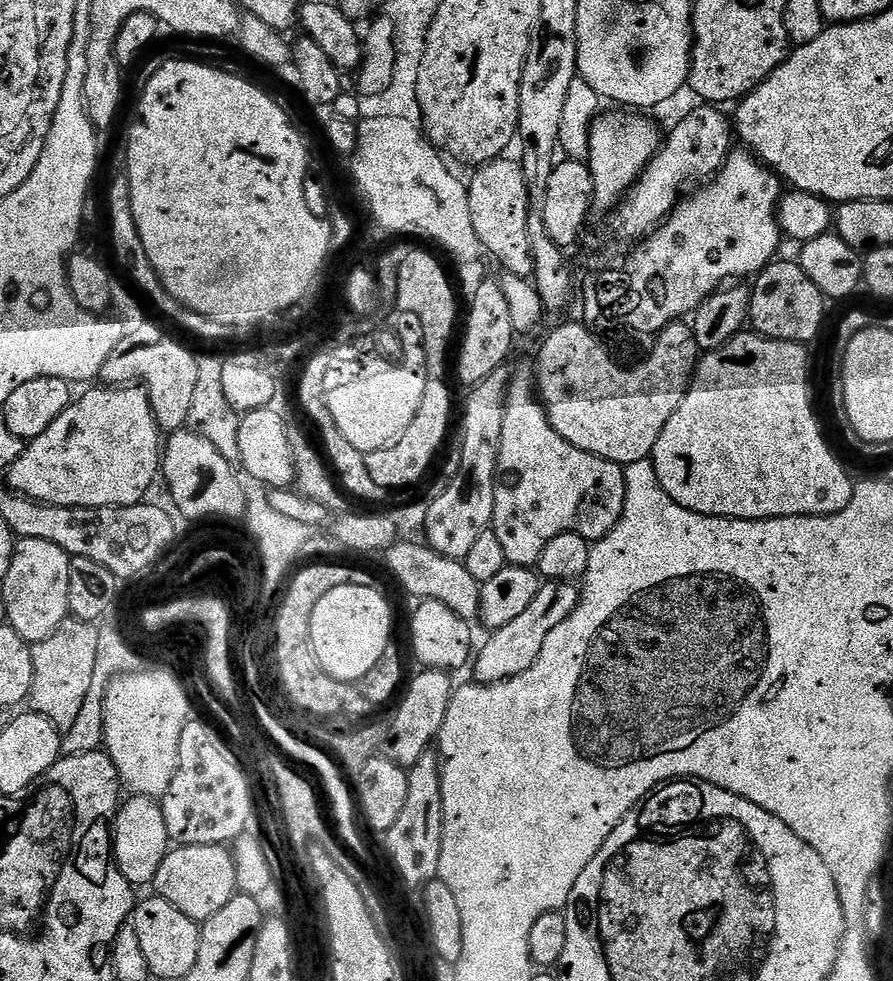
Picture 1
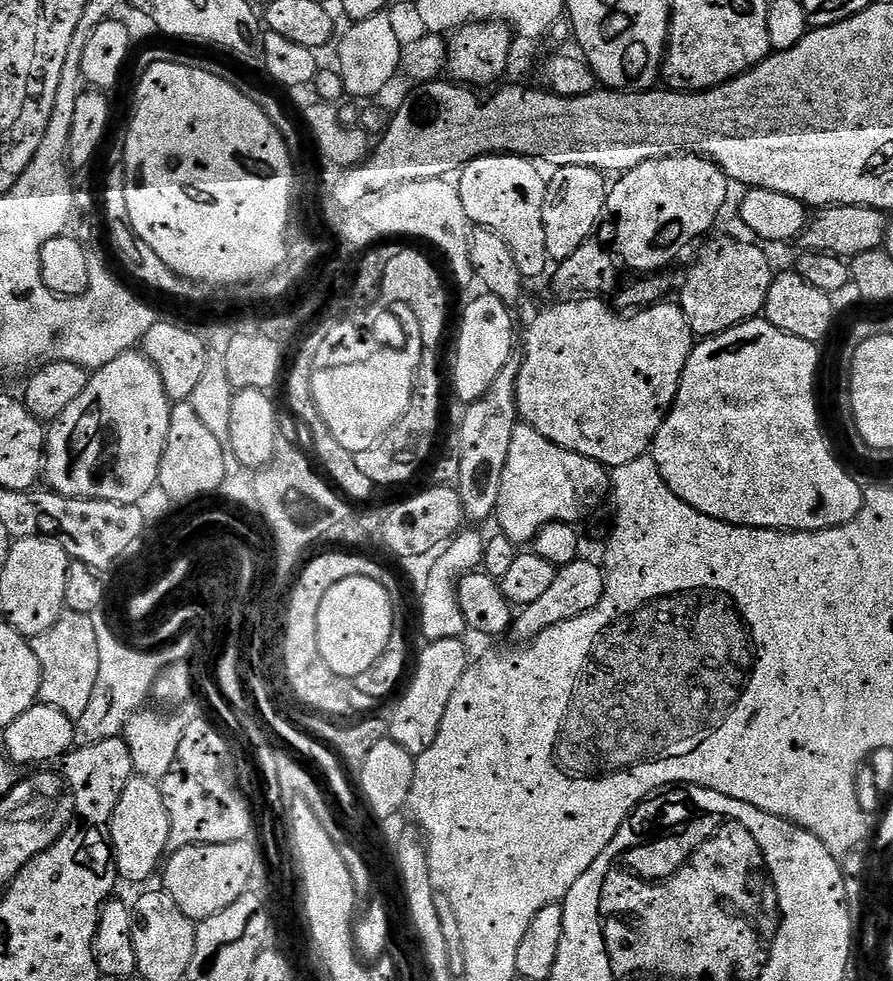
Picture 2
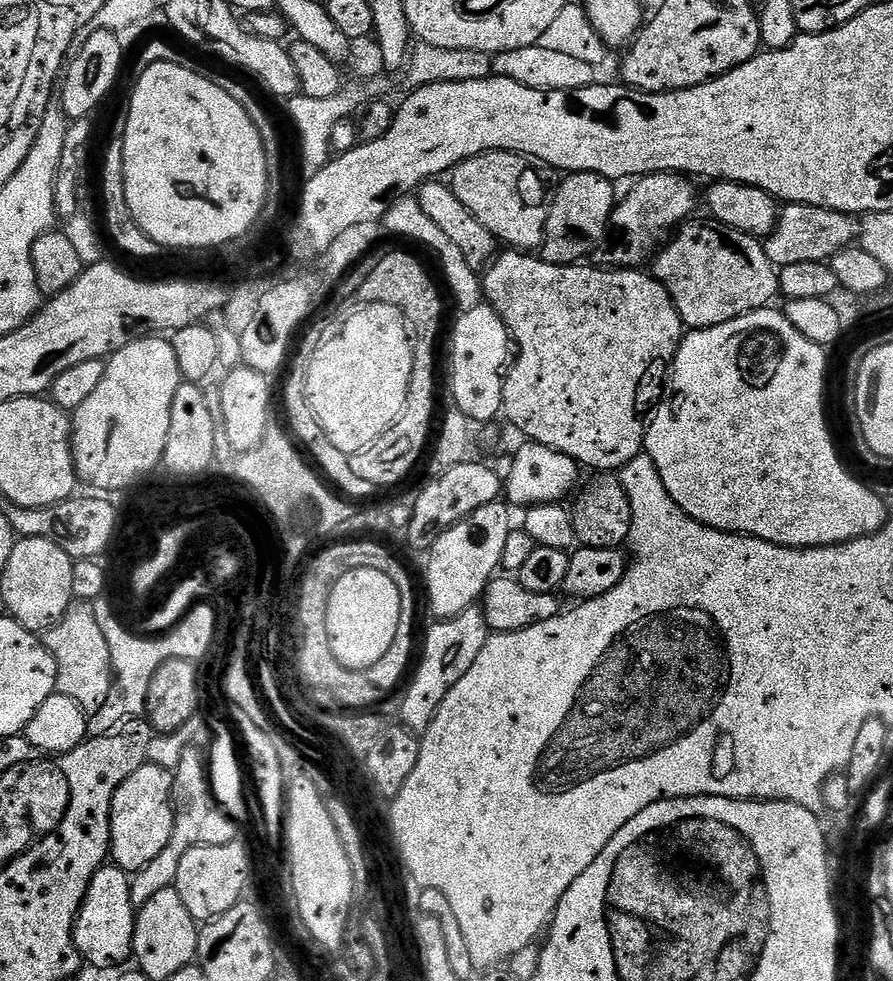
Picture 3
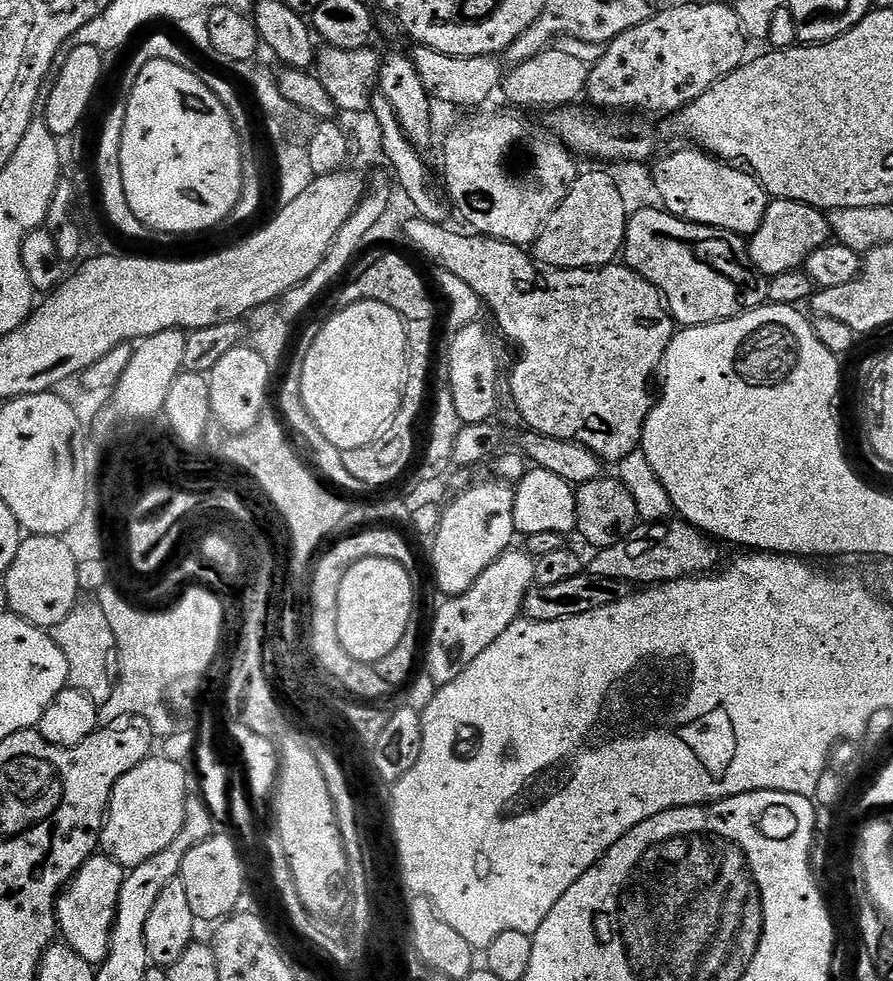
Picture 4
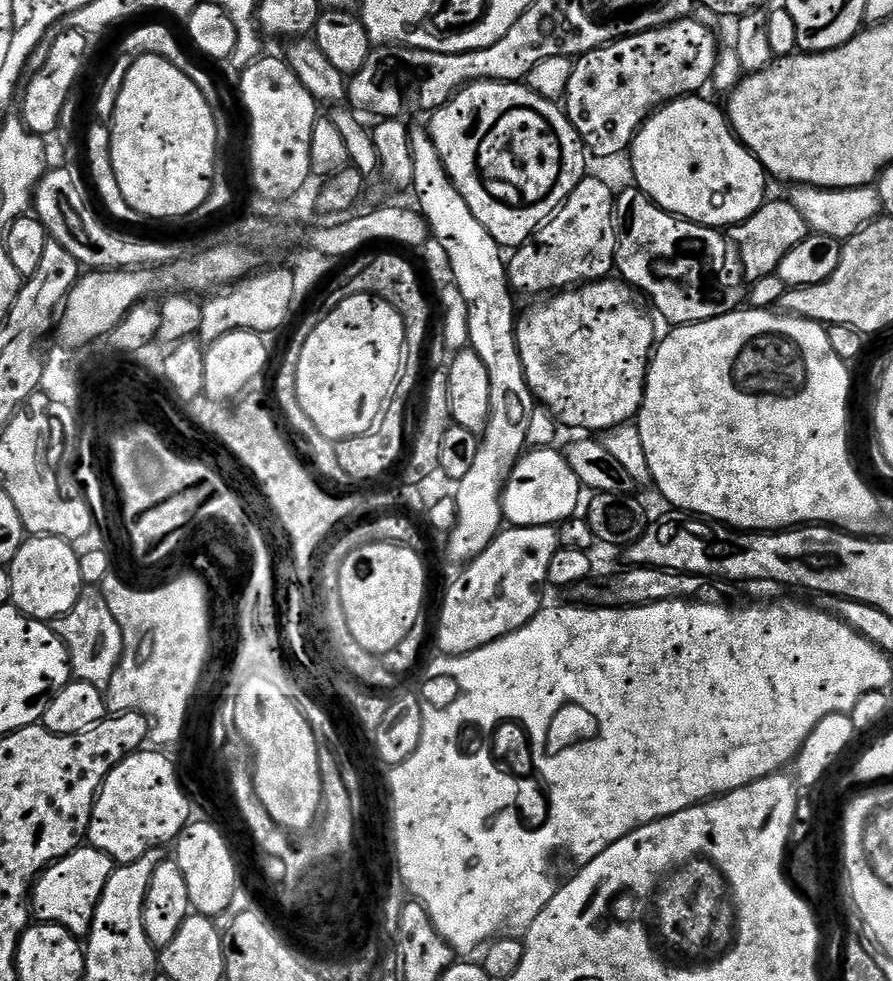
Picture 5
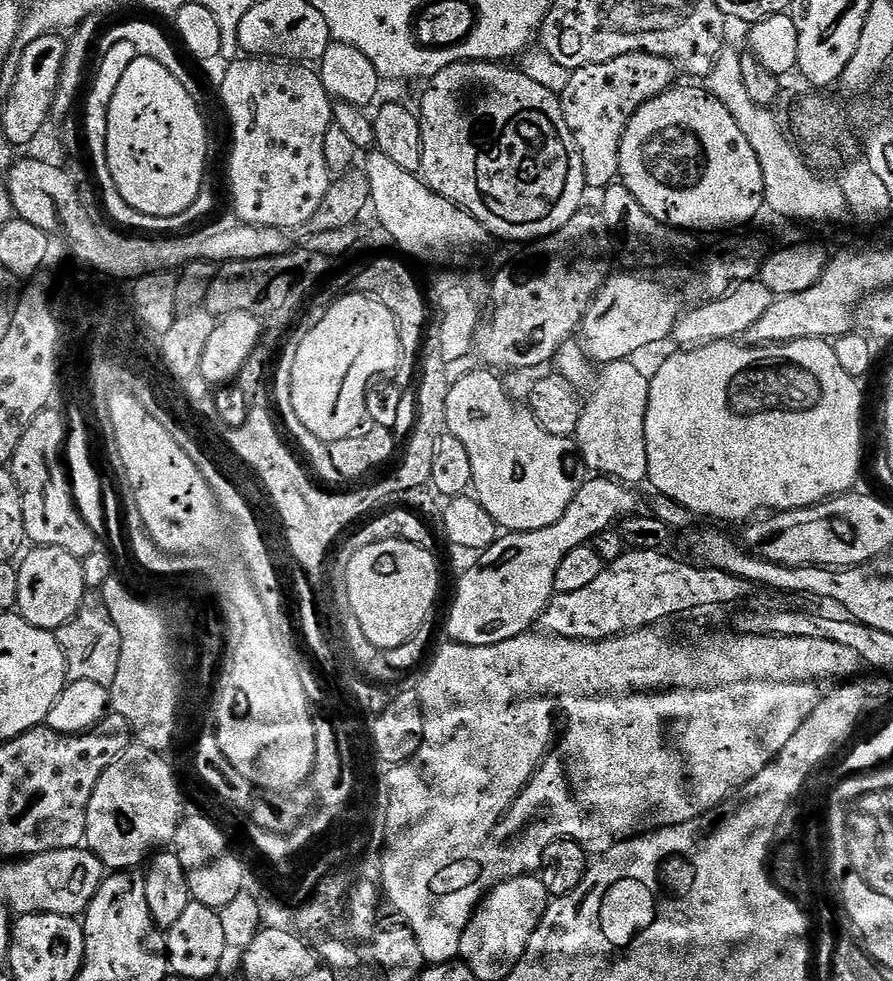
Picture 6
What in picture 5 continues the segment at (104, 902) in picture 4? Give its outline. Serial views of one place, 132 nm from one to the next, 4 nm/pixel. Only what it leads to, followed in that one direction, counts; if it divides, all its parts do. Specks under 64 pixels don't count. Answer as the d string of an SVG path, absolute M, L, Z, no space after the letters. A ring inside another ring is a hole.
M91 846L76 848L70 855L51 864L32 885L31 915L39 923L57 924L78 938L87 937L102 898L102 890L106 890L106 882L110 882L113 867L114 861L102 854L102 850Z

